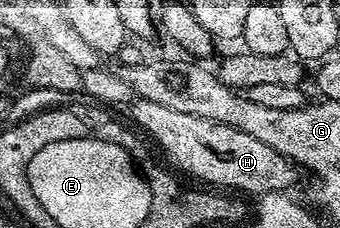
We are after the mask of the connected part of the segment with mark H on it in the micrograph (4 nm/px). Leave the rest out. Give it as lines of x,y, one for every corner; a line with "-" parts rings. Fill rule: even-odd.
143,98
134,99
132,104
134,120
163,148
174,164
185,173
209,183
206,185
223,186
225,190
235,188
260,196
292,189
300,174
295,163
285,155
238,128
198,115
180,113

